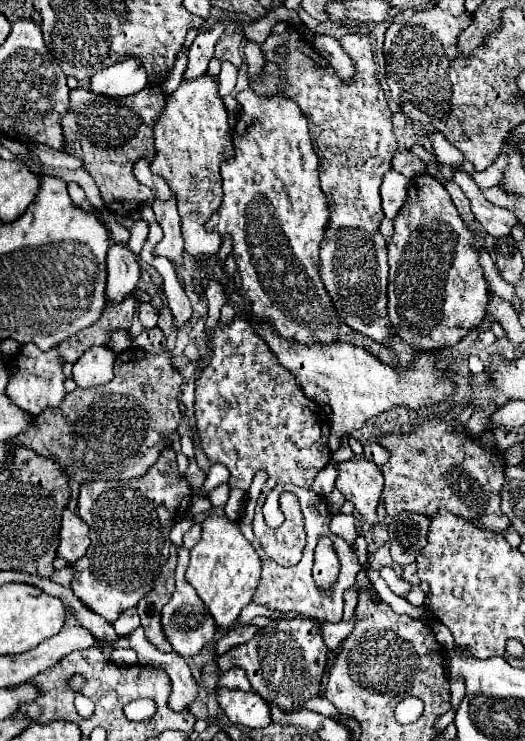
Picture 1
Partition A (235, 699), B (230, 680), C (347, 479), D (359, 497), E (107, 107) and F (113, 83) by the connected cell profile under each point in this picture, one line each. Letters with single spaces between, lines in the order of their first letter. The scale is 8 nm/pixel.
A
B
C D
E
F

